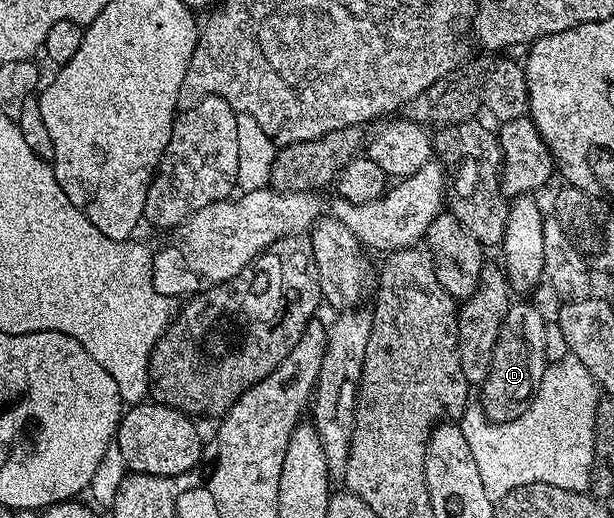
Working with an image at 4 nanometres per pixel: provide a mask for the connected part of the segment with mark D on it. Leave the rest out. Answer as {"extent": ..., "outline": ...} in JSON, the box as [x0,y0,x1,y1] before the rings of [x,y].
{"extent":[480,301,548,422],"outline":[[[515,301],[508,316],[504,316],[490,371],[480,387],[482,412],[491,422],[516,420],[516,416],[523,414],[534,399],[548,365],[544,352],[547,321],[547,315],[542,315],[530,302]]]}

